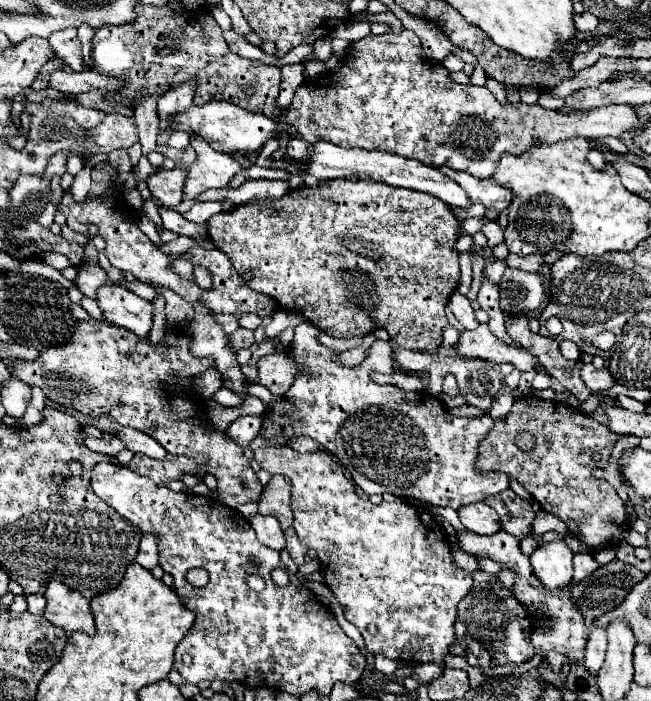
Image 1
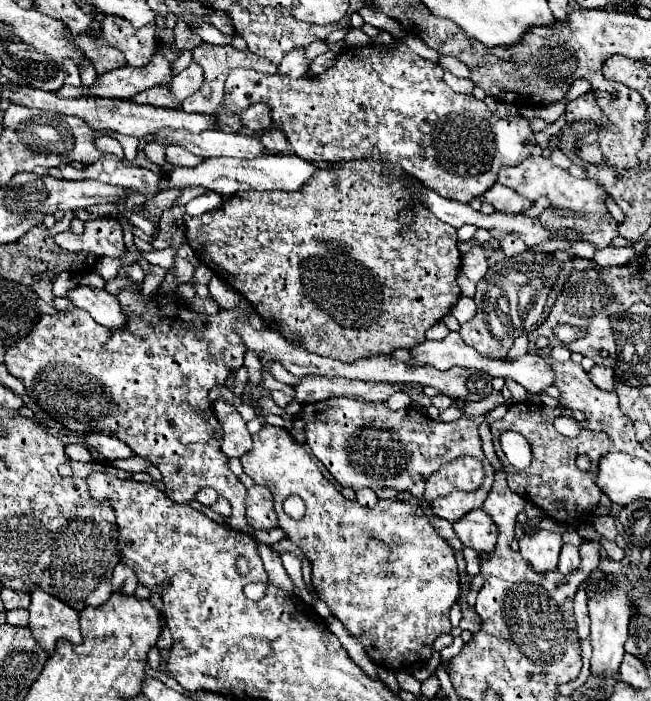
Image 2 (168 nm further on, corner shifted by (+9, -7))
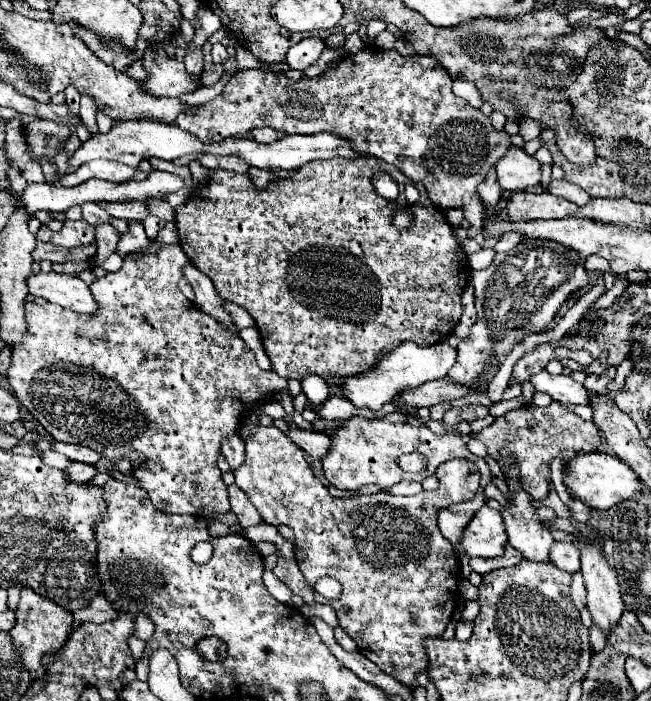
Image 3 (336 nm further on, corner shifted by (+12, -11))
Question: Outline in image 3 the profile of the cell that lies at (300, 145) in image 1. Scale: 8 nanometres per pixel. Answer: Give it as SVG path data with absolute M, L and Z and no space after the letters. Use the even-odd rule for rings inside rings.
M254 128L250 134L252 134L252 140L260 144L270 144L272 140L278 140L278 132L272 128Z

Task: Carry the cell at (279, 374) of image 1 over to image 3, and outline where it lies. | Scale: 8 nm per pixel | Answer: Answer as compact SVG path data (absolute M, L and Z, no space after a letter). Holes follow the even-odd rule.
M448 376L440 378L440 380L432 380L412 392L404 392L398 402L404 402L404 404L412 404L412 406L434 406L434 404L440 404L440 402L446 402L446 400L454 400L454 398L464 398L464 396L470 396L470 388L464 388L462 384L456 384L452 382Z

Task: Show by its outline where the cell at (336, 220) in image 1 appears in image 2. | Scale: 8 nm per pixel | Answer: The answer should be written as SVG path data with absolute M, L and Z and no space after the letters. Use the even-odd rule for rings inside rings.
M351 160L337 164L335 170L323 170L317 172L307 184L303 184L297 192L239 192L233 198L229 198L221 208L207 212L203 216L185 216L185 236L193 252L203 260L205 266L209 266L215 274L219 274L231 288L237 288L241 296L245 296L255 312L263 318L265 326L285 336L289 342L305 348L307 352L329 356L343 362L353 362L363 356L373 354L391 354L397 348L411 348L415 344L425 342L425 332L437 324L457 302L459 298L459 286L455 282L461 266L461 252L457 248L457 230L451 228L451 224L443 224L441 220L435 220L435 216L423 216L413 208L413 224L403 226L399 222L399 212L409 206L409 196L401 188L401 178L395 176L391 170L375 172L373 168L397 168L397 164L391 162L379 162L379 160Z

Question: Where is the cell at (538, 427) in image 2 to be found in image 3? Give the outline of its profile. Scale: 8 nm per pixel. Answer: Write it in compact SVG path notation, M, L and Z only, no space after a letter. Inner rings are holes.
M553 401L547 407L536 404L524 404L518 410L510 410L508 414L496 418L488 428L480 432L472 432L472 438L478 438L482 444L486 444L486 450L490 454L490 448L508 448L518 458L520 468L520 482L526 492L534 500L544 500L548 496L548 478L550 478L550 460L554 456L562 456L564 462L574 458L578 452L596 452L602 444L600 430L593 421L586 421L568 412L565 406Z

